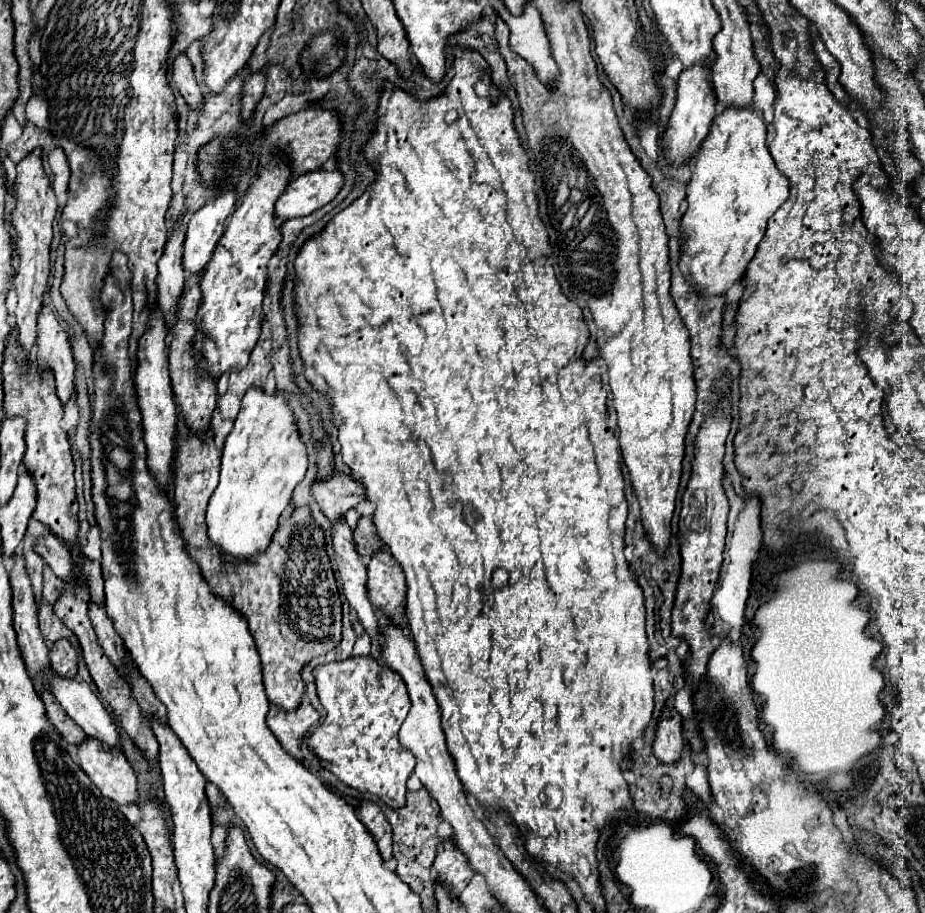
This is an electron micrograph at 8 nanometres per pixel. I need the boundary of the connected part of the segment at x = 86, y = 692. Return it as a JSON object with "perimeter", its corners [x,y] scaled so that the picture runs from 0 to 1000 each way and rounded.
{"perimeter":[[[61,736],[50,738],[48,743],[54,747],[58,765],[67,771],[71,782],[93,802],[93,806],[99,806],[119,819],[130,817],[125,791],[119,786],[117,778],[110,773],[110,769],[93,747],[86,749],[82,745],[74,745],[63,740]]]}

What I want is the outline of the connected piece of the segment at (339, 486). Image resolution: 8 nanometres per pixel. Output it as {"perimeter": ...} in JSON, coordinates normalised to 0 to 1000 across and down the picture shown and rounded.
{"perimeter":[[[361,519],[355,528],[342,528],[337,541],[359,572],[370,570],[376,559],[396,548],[394,535],[372,519]]]}

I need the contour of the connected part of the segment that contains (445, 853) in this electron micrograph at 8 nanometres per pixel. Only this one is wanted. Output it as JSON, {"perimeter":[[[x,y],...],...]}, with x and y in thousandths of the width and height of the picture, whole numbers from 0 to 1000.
{"perimeter":[[[489,918],[484,922],[476,922],[474,924],[474,935],[471,935],[471,942],[469,942],[469,953],[474,955],[471,964],[478,966],[480,973],[489,981],[497,981],[497,977],[504,973],[504,968],[512,959],[512,953],[508,951],[504,938],[491,924]]]}

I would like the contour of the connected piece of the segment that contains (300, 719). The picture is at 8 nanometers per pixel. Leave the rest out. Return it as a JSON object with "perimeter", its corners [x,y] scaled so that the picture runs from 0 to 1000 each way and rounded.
{"perimeter":[[[326,767],[318,780],[309,780],[292,771],[288,791],[296,806],[303,811],[305,819],[316,826],[320,832],[326,832],[324,824],[324,811],[333,802],[333,797],[344,791],[346,782],[335,773],[333,767]]]}

